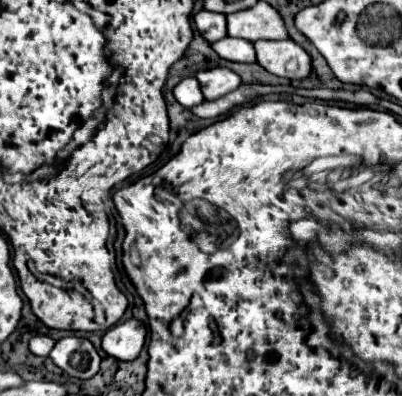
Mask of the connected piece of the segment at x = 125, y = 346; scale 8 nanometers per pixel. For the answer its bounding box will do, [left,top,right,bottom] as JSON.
[102,319,146,361]

